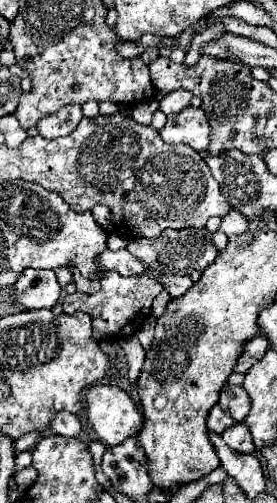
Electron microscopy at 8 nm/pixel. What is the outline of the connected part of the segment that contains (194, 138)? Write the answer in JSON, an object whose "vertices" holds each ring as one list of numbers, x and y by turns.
{"vertices":[[187,107,177,115,169,115,165,127,159,131,161,139,169,145,185,143,195,151,207,151,209,147,209,123,203,109]]}

